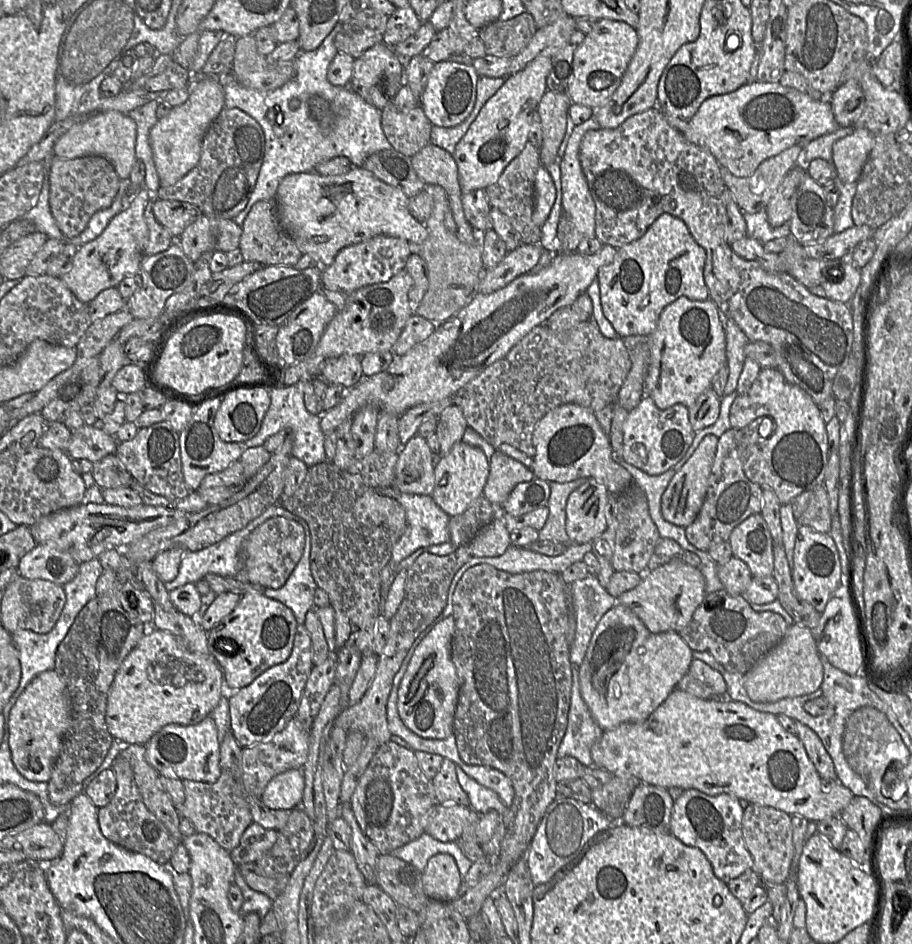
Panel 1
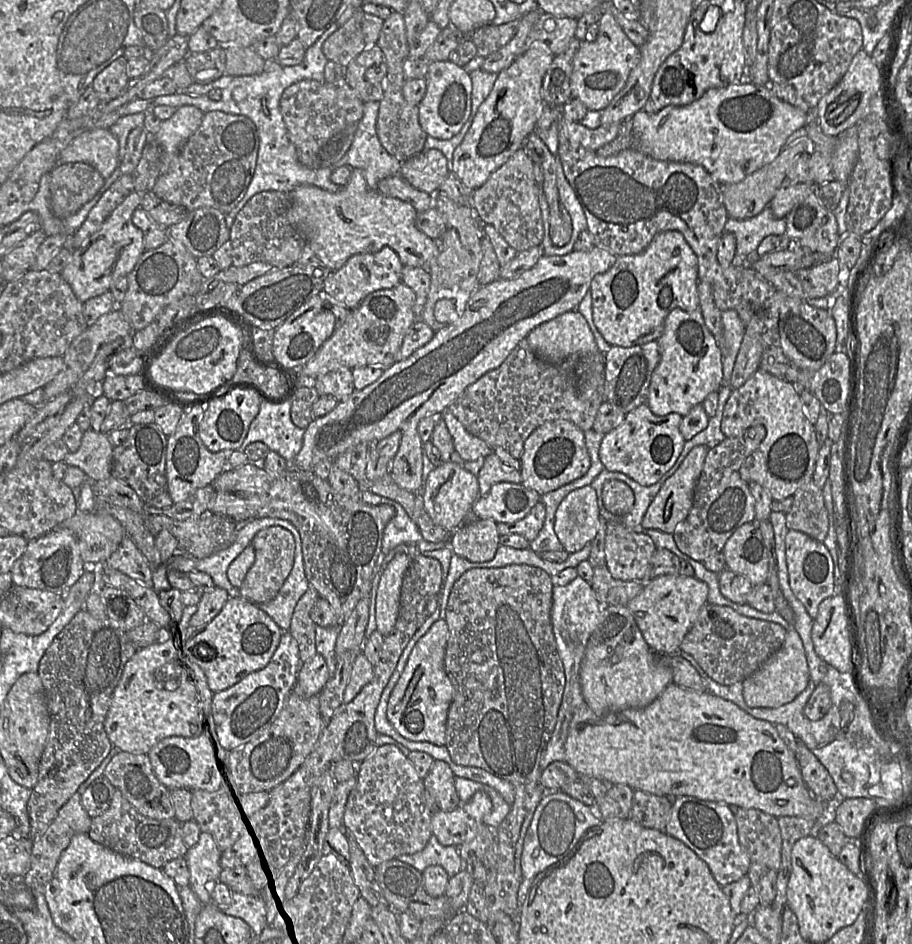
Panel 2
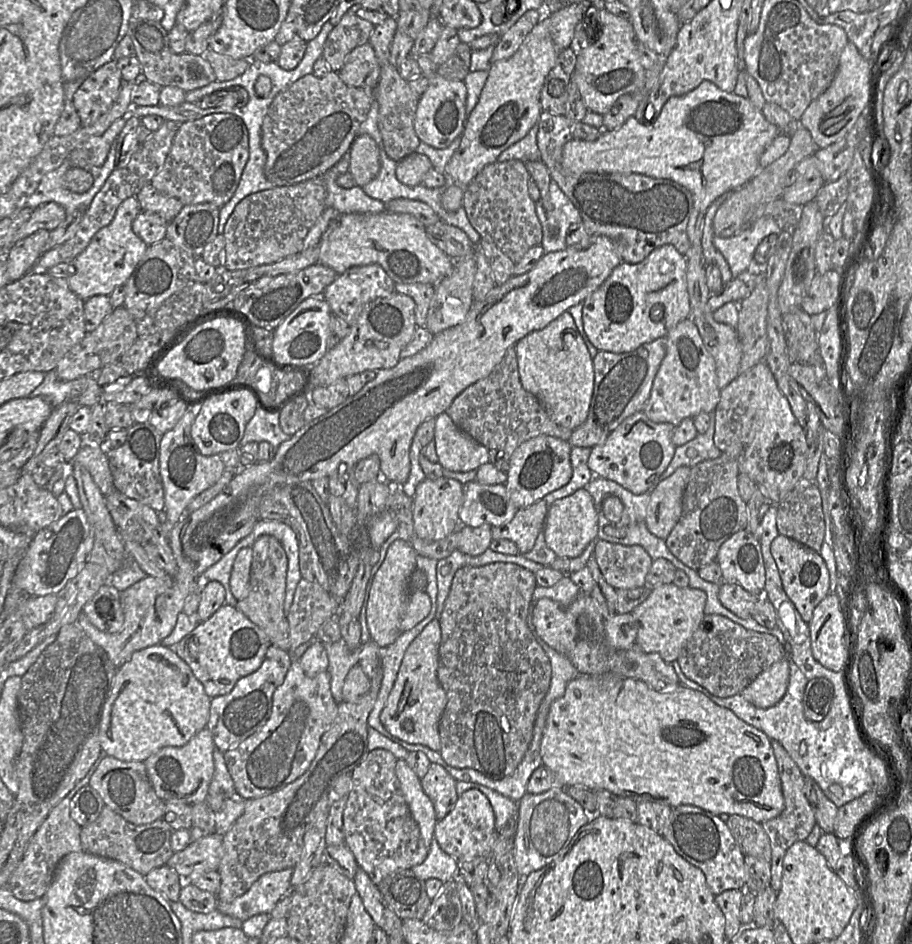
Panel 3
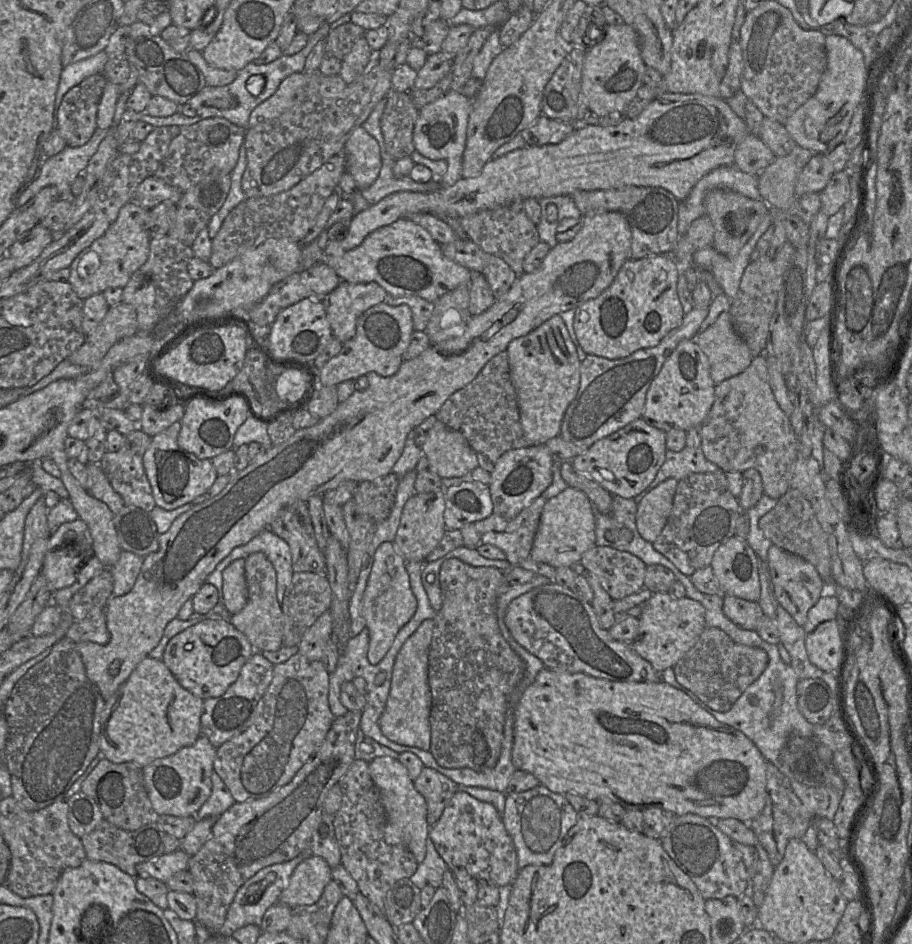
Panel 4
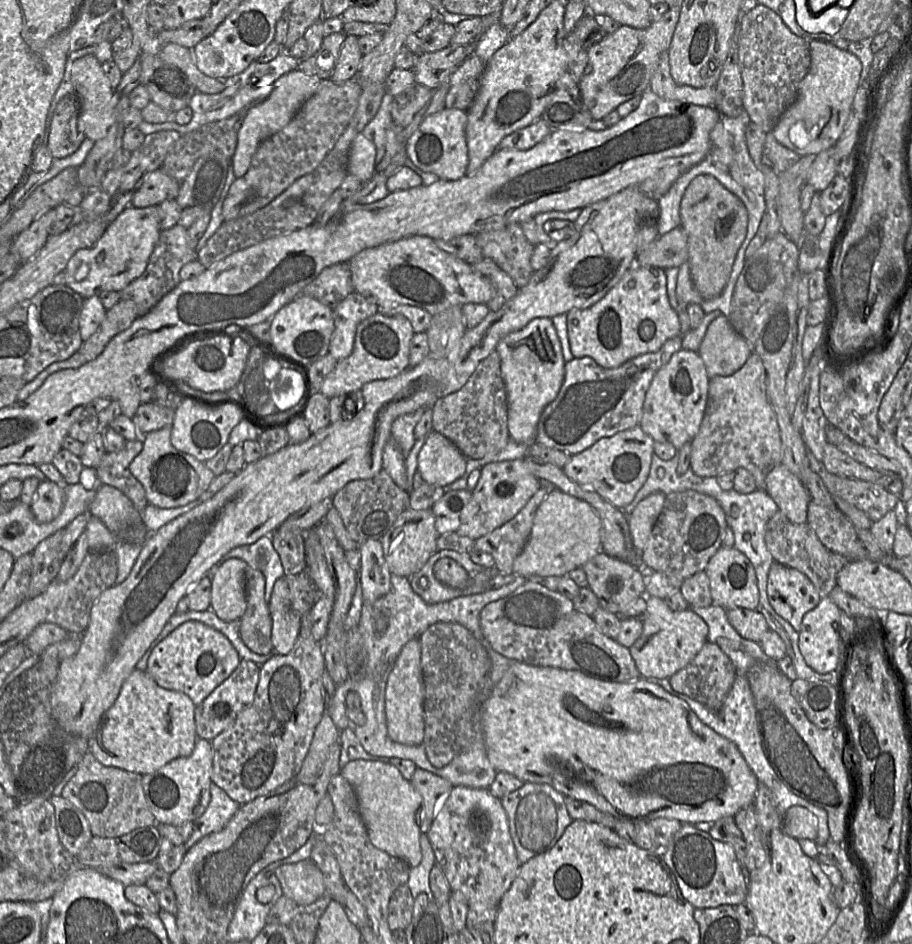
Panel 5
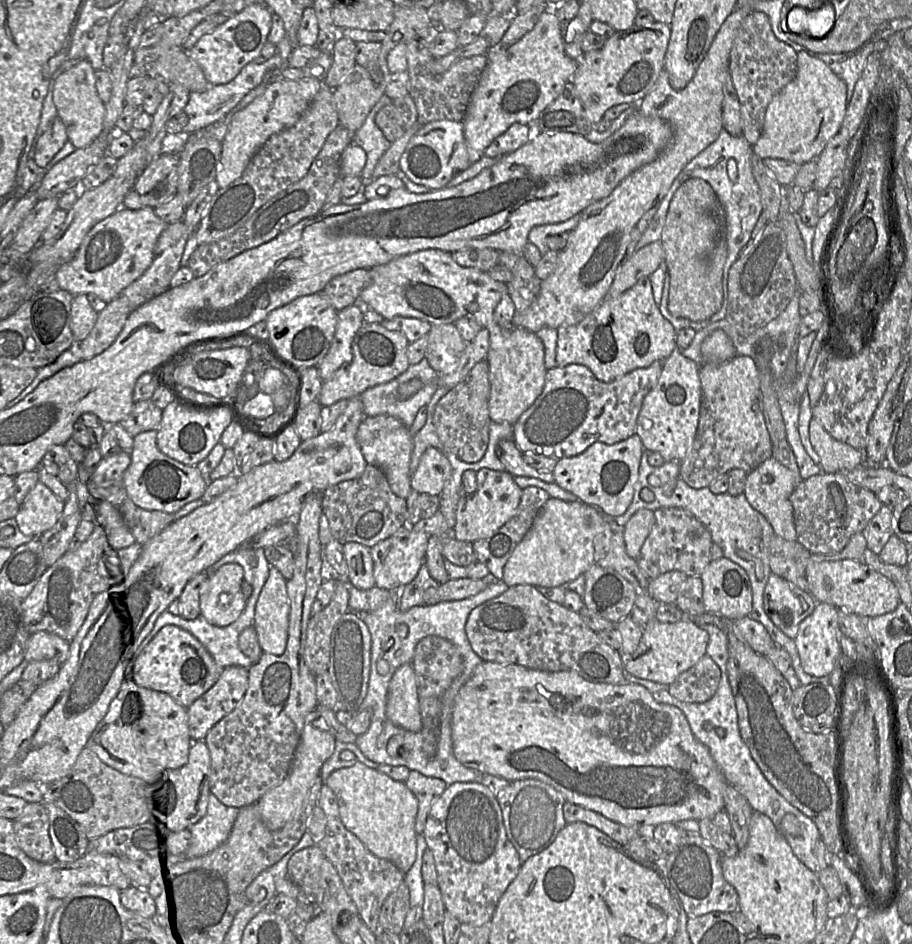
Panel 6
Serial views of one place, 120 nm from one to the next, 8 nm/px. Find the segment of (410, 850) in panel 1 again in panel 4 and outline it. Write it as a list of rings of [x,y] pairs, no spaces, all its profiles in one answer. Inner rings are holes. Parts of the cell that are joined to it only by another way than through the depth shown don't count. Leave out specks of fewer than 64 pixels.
[[[428,837],[426,840],[426,857],[410,877],[411,881],[421,890],[426,886],[437,889],[442,887],[442,878],[446,870],[448,870],[447,864]]]

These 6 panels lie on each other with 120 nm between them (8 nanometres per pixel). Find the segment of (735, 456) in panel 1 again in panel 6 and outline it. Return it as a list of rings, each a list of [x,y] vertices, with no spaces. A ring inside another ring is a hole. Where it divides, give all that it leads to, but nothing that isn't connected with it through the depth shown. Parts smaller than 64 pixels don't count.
[[[660,508],[654,512],[654,523],[636,560],[649,580],[668,571],[699,577],[710,562],[712,545],[709,530],[692,514],[678,508]]]

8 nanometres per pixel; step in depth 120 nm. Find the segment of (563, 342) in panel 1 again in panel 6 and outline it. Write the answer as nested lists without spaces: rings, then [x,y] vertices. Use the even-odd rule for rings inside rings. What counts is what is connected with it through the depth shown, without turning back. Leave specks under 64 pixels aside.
[[[487,360],[475,364],[465,378],[448,391],[436,404],[433,424],[439,440],[447,451],[466,463],[483,458],[489,441],[489,365]]]

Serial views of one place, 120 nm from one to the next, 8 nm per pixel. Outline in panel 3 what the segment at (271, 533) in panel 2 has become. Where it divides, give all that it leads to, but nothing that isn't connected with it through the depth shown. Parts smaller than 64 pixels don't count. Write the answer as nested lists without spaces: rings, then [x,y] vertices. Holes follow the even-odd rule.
[[[266,534],[259,536],[251,548],[248,593],[245,598],[237,601],[235,607],[267,635],[271,645],[288,651],[288,622],[283,608],[288,563],[285,550],[275,537]]]

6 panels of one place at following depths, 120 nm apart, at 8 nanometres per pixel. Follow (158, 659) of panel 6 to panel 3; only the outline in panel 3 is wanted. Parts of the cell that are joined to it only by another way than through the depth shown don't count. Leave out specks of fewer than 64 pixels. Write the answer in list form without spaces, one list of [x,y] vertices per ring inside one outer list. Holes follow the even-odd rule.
[[[223,604],[173,649],[189,665],[194,676],[203,685],[205,693],[214,698],[228,694],[240,678],[255,672],[261,666],[269,646],[267,635],[256,624],[235,606]]]

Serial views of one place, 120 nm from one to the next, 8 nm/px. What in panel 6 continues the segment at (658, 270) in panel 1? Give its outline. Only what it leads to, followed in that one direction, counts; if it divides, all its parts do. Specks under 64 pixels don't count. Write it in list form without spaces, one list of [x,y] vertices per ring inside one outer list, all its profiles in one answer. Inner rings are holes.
[[[649,277],[641,278],[634,286],[616,298],[604,299],[599,306],[576,324],[563,324],[557,328],[555,360],[557,367],[570,364],[586,366],[602,382],[612,382],[626,373],[650,366],[655,361],[665,361],[676,349],[677,332],[661,314],[655,302]]]

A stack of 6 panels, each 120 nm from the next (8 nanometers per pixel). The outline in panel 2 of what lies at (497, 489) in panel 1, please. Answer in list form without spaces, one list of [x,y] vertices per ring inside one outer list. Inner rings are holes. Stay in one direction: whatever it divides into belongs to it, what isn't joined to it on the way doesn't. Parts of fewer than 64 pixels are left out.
[[[494,452],[485,457],[483,466],[477,474],[477,479],[479,496],[487,494],[496,483],[510,482],[518,484],[522,480],[520,471],[505,466]]]

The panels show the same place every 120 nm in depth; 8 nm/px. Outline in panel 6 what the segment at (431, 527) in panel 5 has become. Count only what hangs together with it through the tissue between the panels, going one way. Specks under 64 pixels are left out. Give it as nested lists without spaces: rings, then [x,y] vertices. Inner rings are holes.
[[[412,525],[400,528],[393,535],[370,548],[376,587],[390,591],[409,584],[424,563],[427,543],[431,535],[427,535],[423,531],[414,531],[410,526]]]

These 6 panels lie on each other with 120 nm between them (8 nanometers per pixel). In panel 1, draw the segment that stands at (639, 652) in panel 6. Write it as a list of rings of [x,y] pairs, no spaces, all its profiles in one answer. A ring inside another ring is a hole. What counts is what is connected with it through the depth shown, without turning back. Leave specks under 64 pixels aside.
[[[671,560],[652,571],[646,571],[641,582],[617,600],[630,608],[650,632],[657,634],[679,632],[690,621],[704,595],[705,579],[701,571],[682,560]]]

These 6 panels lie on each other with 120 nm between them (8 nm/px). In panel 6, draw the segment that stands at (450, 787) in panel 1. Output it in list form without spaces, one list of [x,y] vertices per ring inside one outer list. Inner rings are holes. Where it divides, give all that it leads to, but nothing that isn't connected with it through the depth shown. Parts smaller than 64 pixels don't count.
[[[410,771],[404,783],[418,800],[415,832],[422,834],[431,806],[439,799],[448,785],[439,778],[426,777],[417,771]]]

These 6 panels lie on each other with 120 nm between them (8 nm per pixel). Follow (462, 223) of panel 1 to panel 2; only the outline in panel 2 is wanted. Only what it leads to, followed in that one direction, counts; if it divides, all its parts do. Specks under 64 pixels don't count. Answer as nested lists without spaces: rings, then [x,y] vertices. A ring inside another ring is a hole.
[[[426,149],[402,162],[400,175],[418,190],[435,194],[450,173],[449,163],[437,149]]]

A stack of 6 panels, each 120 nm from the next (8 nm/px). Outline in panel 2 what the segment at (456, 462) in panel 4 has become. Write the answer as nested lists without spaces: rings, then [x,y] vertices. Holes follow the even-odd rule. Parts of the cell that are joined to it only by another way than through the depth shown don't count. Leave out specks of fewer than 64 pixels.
[[[445,410],[441,418],[453,439],[454,450],[463,462],[476,461],[493,452],[487,443],[470,434],[450,411]]]

